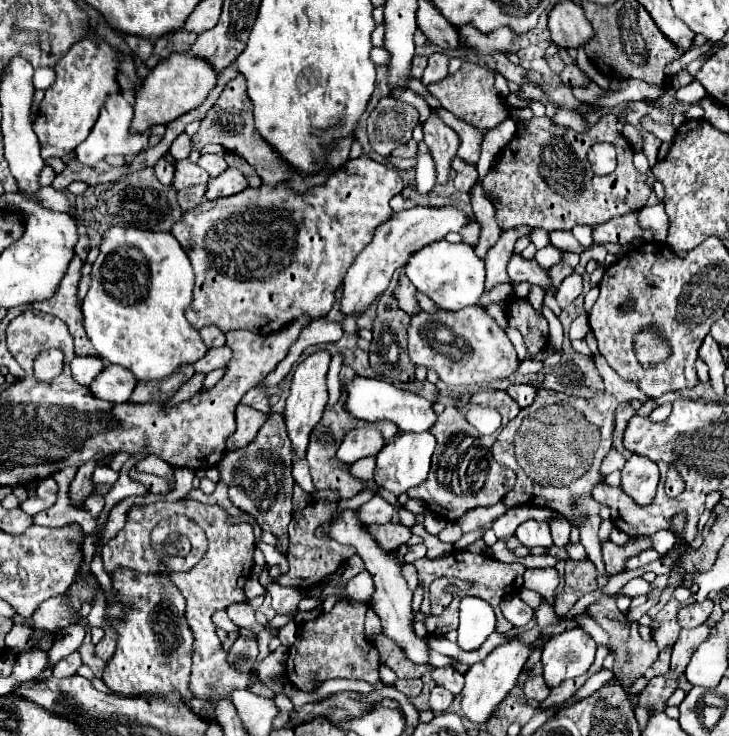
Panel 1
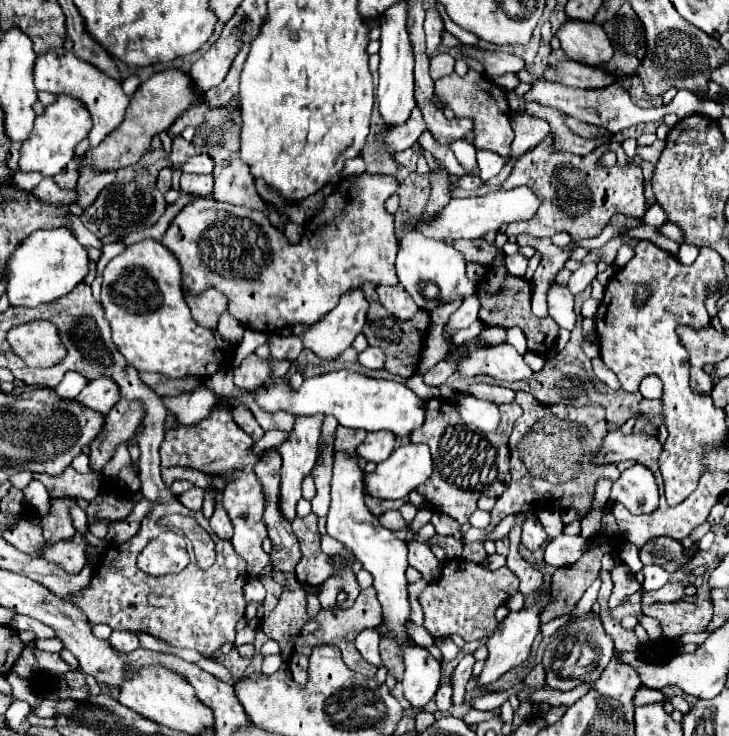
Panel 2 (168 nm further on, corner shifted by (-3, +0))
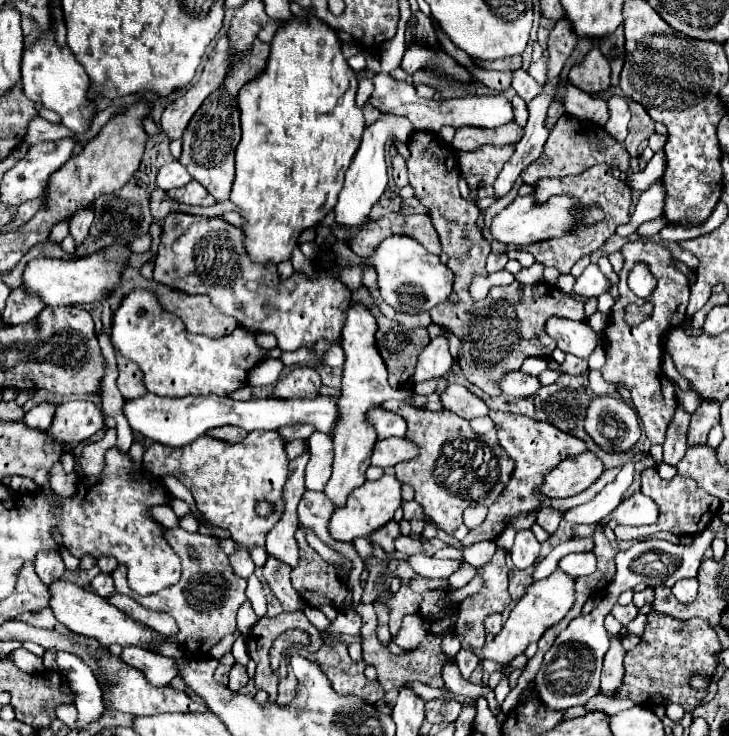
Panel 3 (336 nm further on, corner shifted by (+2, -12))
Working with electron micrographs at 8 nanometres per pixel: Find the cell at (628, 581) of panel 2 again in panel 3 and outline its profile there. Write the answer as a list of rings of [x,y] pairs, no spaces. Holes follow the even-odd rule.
[[[615,604],[613,610],[611,610],[611,614],[613,614],[623,626],[627,626],[631,620],[635,620],[635,616],[639,614],[639,608],[637,608],[635,604],[627,604],[627,606]]]

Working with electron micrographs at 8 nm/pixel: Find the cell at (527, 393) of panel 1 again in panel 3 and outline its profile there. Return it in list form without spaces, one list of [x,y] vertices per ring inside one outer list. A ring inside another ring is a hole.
[[[449,384],[445,388],[445,392],[441,392],[441,404],[445,410],[471,420],[475,416],[485,416],[489,412],[489,408],[485,406],[483,400],[479,400],[477,396],[473,396],[467,388],[459,386],[459,384]]]

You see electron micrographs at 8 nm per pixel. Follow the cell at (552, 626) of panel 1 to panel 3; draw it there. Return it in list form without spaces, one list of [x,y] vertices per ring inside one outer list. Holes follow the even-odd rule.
[[[507,526],[499,536],[496,538],[496,542],[498,546],[504,547],[508,551],[511,549],[513,545],[514,539],[516,536],[516,531],[514,528]]]

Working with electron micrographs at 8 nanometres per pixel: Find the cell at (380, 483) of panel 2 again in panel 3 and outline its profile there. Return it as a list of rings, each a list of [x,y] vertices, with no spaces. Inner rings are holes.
[[[383,476],[375,482],[365,482],[363,486],[355,488],[347,504],[341,508],[335,508],[335,512],[329,518],[329,534],[333,540],[339,542],[353,542],[355,538],[369,538],[375,530],[385,526],[389,520],[393,520],[395,510],[401,506],[401,482],[395,476]]]

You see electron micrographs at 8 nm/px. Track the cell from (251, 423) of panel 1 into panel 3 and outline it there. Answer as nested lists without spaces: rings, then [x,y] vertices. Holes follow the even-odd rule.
[[[223,426],[223,428],[215,428],[215,430],[207,432],[207,436],[235,444],[235,442],[241,442],[247,436],[247,432],[243,432],[241,428],[235,428],[235,426]]]

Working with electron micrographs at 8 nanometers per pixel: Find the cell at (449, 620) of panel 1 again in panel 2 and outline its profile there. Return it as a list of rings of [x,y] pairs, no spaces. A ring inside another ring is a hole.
[[[464,558],[446,560],[440,576],[420,594],[420,604],[424,608],[424,628],[428,628],[434,638],[452,634],[462,636],[466,642],[490,638],[500,624],[494,616],[496,608],[518,592],[518,582],[518,576],[510,568],[488,570]]]

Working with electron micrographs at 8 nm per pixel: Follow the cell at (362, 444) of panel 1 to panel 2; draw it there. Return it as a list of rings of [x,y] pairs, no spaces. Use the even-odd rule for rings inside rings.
[[[378,430],[378,432],[368,432],[366,440],[356,448],[356,452],[364,460],[378,464],[384,462],[394,448],[396,448],[396,436],[392,432]]]

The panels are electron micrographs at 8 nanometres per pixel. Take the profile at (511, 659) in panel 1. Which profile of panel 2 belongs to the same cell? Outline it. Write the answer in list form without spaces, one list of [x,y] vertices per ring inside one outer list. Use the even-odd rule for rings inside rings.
[[[542,600],[542,602],[534,604],[534,606],[526,606],[526,608],[520,610],[520,612],[512,612],[510,616],[506,616],[506,618],[500,622],[500,628],[488,638],[488,644],[486,644],[486,648],[488,648],[488,658],[486,658],[486,662],[484,662],[482,674],[478,676],[478,686],[488,686],[488,684],[500,680],[506,672],[510,672],[512,668],[522,666],[522,664],[528,660],[530,650],[532,650],[532,642],[534,642],[534,638],[536,638],[536,634],[538,634],[538,630],[540,630],[540,618],[538,618],[538,614],[540,614],[542,608],[546,606],[546,602],[548,602],[548,600]]]

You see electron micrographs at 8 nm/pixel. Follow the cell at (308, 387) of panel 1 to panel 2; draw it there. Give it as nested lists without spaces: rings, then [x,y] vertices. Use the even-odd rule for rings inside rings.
[[[316,414],[316,416],[296,416],[294,428],[288,432],[288,440],[284,440],[278,446],[278,452],[282,456],[282,486],[280,486],[280,508],[284,512],[284,516],[288,520],[296,518],[296,502],[302,498],[302,480],[312,472],[314,464],[316,464],[316,456],[318,456],[318,438],[320,438],[320,430],[322,430],[322,422],[324,416]]]

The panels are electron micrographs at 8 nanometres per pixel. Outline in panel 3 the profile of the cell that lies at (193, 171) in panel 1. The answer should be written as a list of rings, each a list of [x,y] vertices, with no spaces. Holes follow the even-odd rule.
[[[191,180],[187,186],[183,188],[175,188],[171,192],[167,192],[173,200],[177,202],[183,202],[183,204],[201,204],[201,206],[211,206],[215,204],[217,200],[195,180]]]

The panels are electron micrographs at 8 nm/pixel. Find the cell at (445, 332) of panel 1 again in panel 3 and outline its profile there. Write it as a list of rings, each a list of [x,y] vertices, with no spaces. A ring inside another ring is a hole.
[[[519,370],[519,372],[509,372],[501,380],[501,388],[503,388],[503,394],[515,396],[515,398],[529,398],[541,388],[541,382],[539,382],[539,376],[531,376]]]

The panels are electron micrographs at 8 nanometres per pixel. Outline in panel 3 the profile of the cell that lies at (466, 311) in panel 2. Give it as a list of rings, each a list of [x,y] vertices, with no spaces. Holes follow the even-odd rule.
[[[445,336],[433,338],[431,344],[427,344],[427,348],[423,348],[423,352],[419,354],[413,382],[441,378],[443,374],[447,374],[451,364],[453,364],[453,358],[451,358],[449,348],[447,348],[447,338]]]

